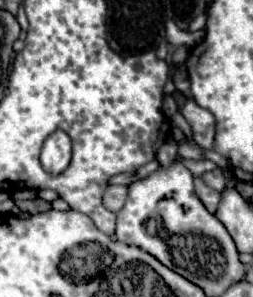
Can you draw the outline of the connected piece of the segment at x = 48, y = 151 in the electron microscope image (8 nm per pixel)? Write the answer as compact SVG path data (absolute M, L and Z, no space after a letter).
M64 130L52 132L46 138L46 142L42 146L42 154L40 154L40 162L42 162L44 170L50 174L60 174L70 164L70 158L72 158L70 136Z

